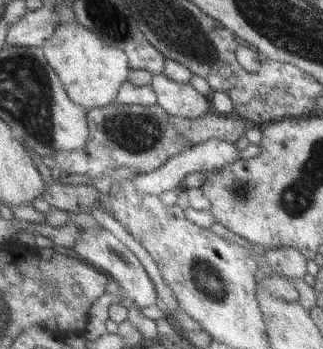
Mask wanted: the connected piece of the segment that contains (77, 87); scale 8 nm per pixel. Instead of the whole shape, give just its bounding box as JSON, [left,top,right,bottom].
[41,21,131,108]

